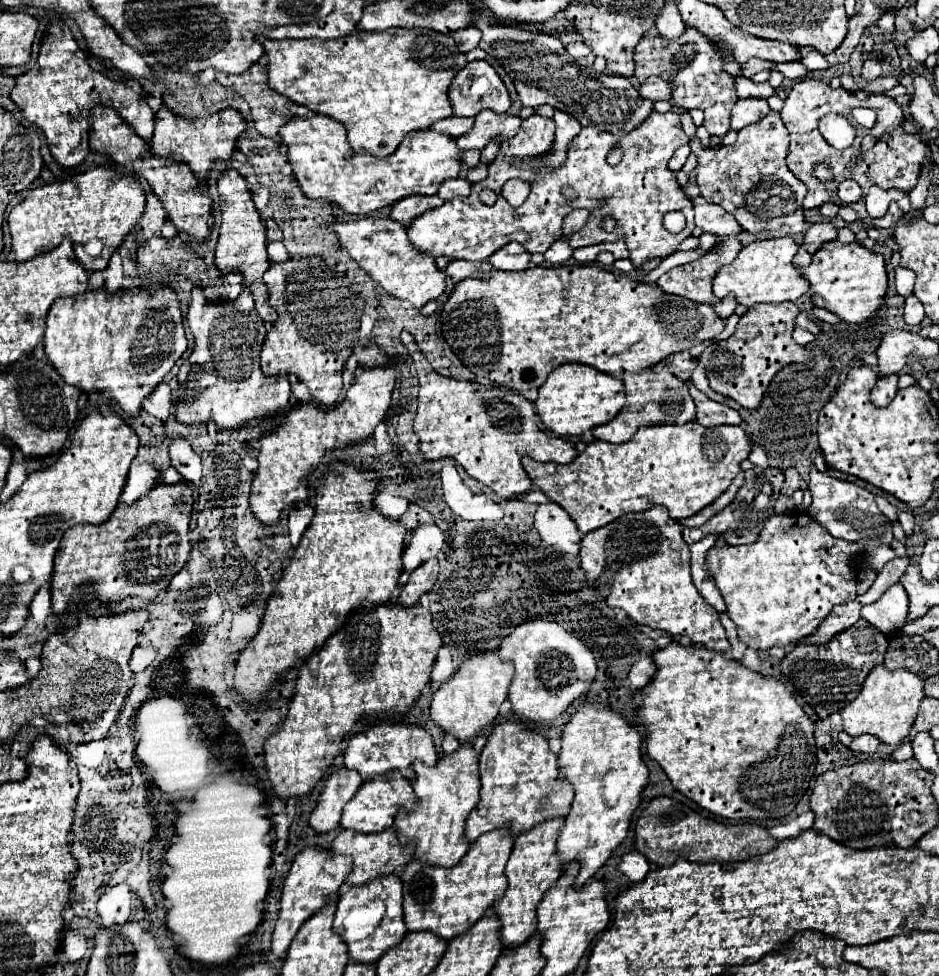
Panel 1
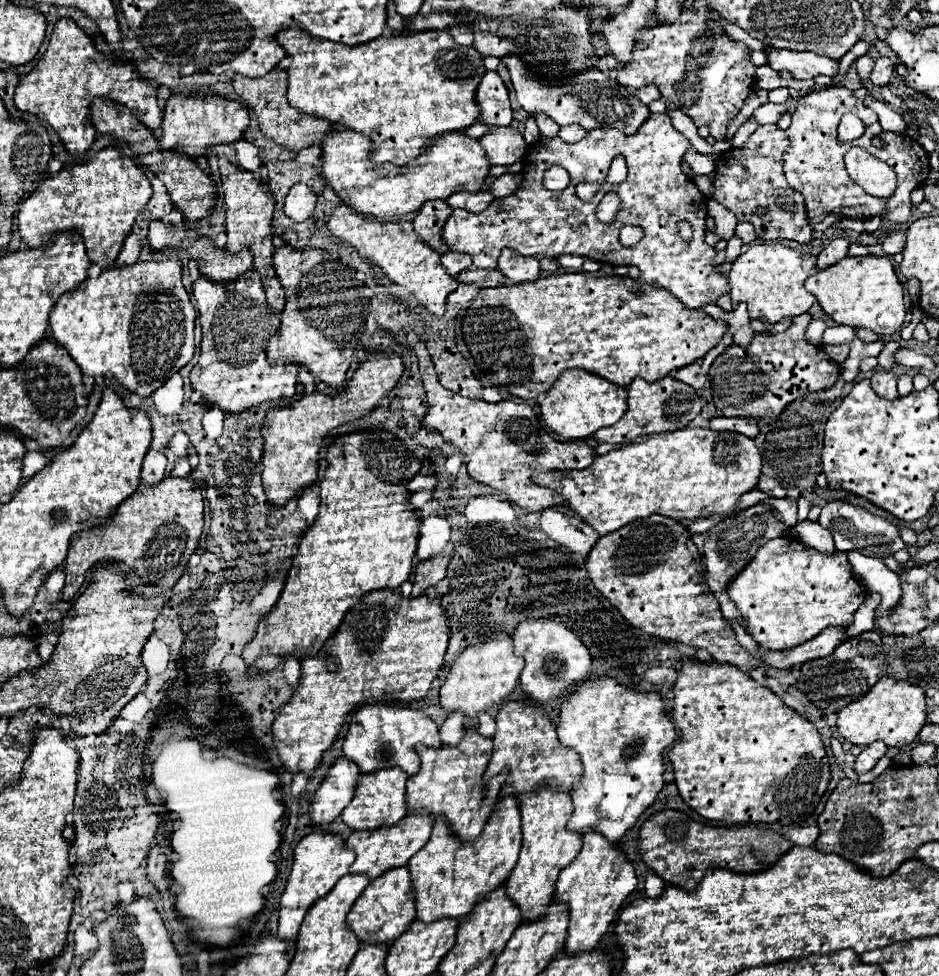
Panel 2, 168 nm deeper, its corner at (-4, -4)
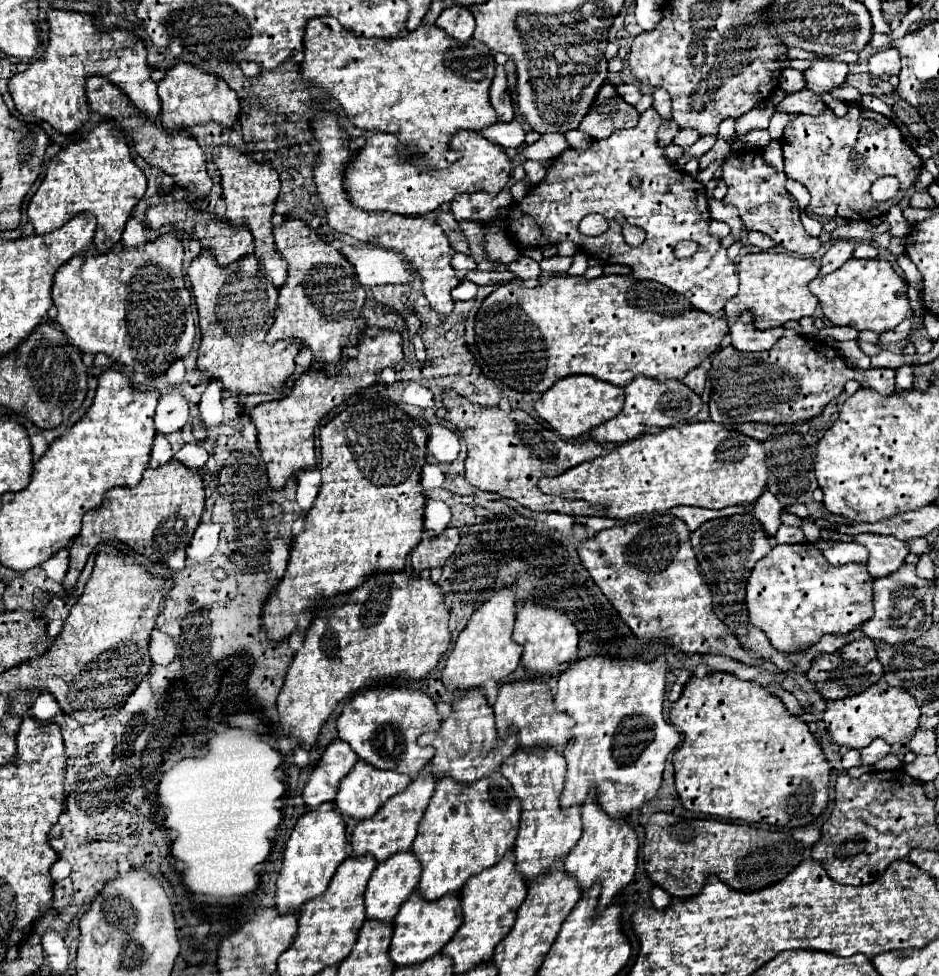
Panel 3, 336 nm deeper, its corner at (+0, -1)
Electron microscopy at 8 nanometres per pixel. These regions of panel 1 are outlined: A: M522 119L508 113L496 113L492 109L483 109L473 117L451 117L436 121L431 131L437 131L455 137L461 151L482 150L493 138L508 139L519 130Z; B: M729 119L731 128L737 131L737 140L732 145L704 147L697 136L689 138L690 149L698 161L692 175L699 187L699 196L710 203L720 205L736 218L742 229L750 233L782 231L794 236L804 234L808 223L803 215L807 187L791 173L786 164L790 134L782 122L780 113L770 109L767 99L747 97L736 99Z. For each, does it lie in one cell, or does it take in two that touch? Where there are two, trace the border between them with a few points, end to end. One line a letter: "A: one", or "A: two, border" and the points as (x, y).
A: two, border (475, 118), (471, 128), (455, 138)
B: two, border (771, 110), (755, 122), (743, 126), (737, 131)

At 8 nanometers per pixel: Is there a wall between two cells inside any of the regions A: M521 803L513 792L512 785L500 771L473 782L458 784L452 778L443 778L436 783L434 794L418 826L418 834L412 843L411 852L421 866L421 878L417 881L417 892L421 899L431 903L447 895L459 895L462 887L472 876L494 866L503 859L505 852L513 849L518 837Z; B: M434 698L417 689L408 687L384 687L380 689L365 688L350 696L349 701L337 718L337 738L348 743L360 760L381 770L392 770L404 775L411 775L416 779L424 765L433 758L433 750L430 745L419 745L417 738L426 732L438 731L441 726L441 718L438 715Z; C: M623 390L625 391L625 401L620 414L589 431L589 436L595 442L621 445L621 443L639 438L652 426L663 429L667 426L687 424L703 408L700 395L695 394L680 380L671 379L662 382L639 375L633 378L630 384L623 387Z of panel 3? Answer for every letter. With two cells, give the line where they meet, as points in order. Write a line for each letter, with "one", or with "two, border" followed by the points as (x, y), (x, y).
A: one
B: one
C: one

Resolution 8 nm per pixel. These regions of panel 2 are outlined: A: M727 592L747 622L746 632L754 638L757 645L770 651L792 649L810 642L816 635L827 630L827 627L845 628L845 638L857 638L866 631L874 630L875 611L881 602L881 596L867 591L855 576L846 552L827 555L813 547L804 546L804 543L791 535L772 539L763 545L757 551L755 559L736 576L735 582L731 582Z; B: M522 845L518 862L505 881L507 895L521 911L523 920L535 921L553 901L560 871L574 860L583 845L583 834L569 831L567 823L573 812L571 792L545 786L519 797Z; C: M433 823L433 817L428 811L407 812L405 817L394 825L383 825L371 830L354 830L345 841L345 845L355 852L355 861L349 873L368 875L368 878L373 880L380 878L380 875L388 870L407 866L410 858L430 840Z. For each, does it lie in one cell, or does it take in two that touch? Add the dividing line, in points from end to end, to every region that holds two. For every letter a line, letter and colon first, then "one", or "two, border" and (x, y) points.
A: two, border (868, 591), (866, 598), (853, 614), (852, 623), (846, 629)
B: one
C: one

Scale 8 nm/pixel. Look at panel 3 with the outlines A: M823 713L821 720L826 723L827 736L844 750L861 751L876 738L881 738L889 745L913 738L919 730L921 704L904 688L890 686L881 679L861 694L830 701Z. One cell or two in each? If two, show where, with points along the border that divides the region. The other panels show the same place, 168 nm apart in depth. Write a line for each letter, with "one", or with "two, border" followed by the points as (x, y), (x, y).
A: one

